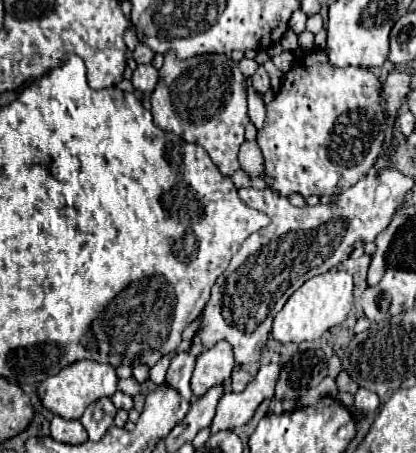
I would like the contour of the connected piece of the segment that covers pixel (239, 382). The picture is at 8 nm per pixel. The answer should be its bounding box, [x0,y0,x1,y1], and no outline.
[232,368,252,392]

